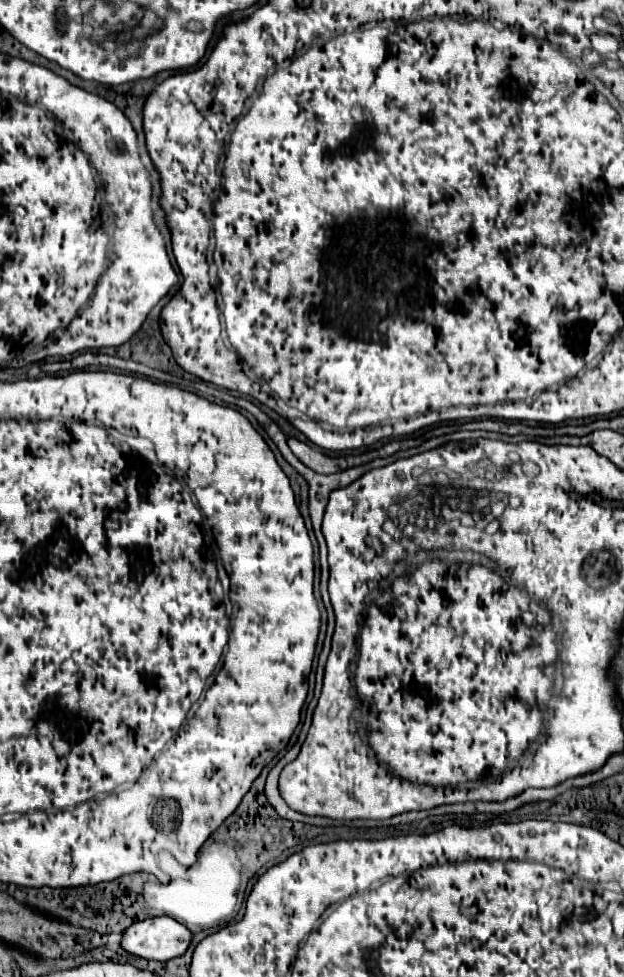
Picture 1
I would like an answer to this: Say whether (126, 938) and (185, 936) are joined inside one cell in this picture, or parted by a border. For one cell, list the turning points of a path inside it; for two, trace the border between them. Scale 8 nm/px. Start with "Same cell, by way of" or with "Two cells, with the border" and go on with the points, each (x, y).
Same cell, by way of (139, 938)

